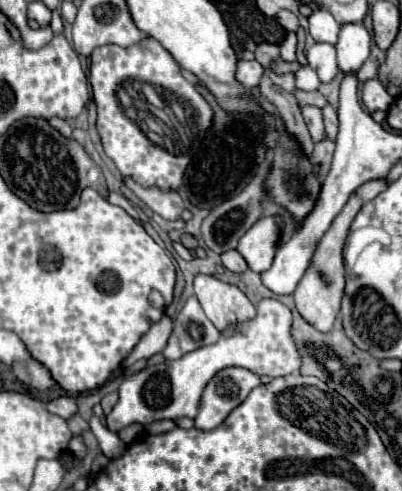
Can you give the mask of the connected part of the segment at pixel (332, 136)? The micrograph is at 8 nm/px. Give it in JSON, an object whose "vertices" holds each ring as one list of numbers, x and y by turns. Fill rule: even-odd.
{"vertices":[[326,105,322,109,324,113,324,125,326,125,326,139,330,141,336,141,336,135,338,135,338,113,332,105]]}

